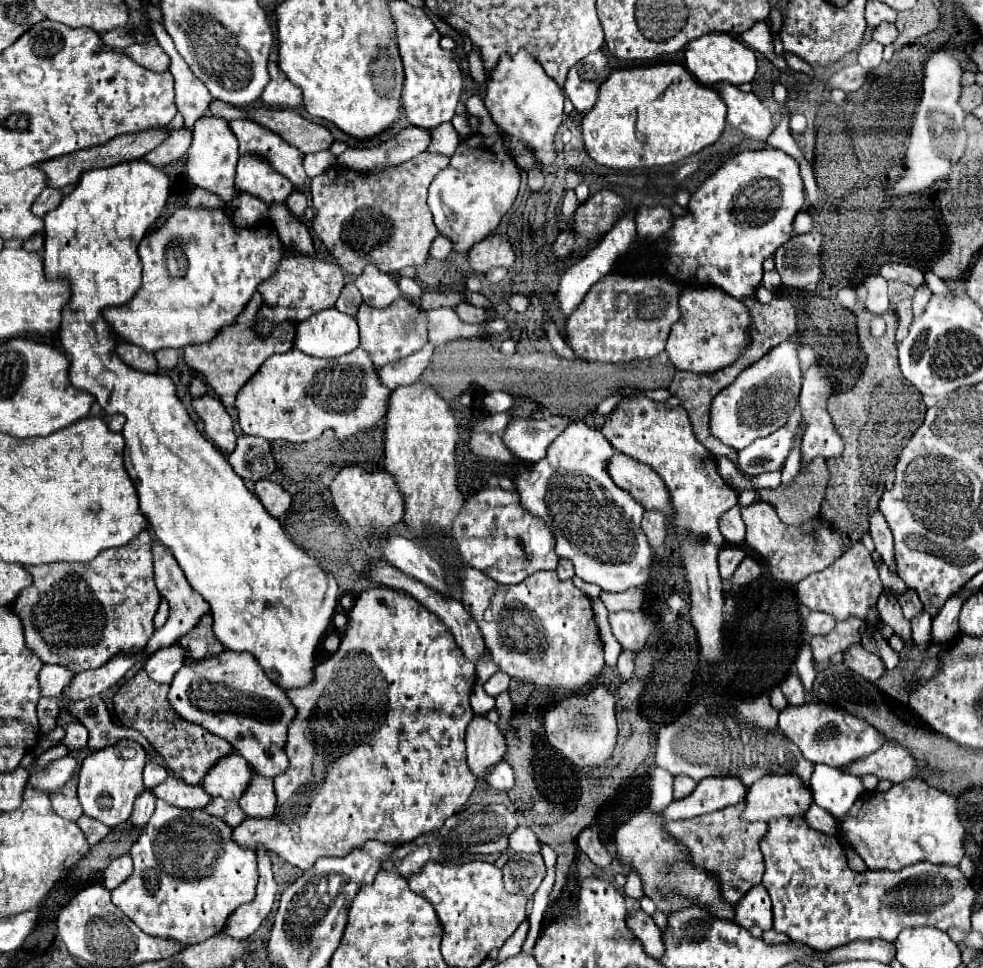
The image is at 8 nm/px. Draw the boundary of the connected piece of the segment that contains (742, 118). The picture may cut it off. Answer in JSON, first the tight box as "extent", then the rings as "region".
{"extent":[718,84,774,142],"region":[[[722,84],[718,92],[728,106],[728,124],[752,140],[766,142],[774,130],[774,120],[760,98],[754,92],[746,94],[732,84]]]}

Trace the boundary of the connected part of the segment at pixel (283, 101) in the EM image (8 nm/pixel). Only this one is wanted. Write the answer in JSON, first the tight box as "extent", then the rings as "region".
{"extent":[262,62,302,108],"region":[[[276,62],[268,64],[270,82],[262,92],[262,102],[272,108],[300,108],[302,106],[302,90],[288,80],[288,76],[280,70]]]}

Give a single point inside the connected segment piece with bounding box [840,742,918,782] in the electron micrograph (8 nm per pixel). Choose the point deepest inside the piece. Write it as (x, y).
(893, 762)

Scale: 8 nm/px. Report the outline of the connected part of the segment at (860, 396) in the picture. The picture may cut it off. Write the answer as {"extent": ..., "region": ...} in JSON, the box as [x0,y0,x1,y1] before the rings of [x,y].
{"extent":[820,310,926,548],"region":[[[856,310],[858,342],[866,352],[866,366],[858,382],[852,386],[852,390],[838,392],[828,400],[828,412],[834,420],[834,426],[844,436],[846,448],[838,460],[828,460],[830,480],[820,512],[826,520],[834,520],[840,532],[848,536],[848,548],[860,542],[864,532],[868,532],[868,518],[874,510],[878,510],[878,500],[886,490],[890,474],[894,472],[898,454],[906,446],[906,440],[910,440],[910,436],[916,432],[918,424],[922,424],[922,414],[926,410],[920,392],[902,376],[898,368],[894,344],[898,316],[894,312],[882,314],[882,318],[888,322],[888,330],[882,338],[874,338],[870,334],[868,324],[872,318],[872,312]]]}

